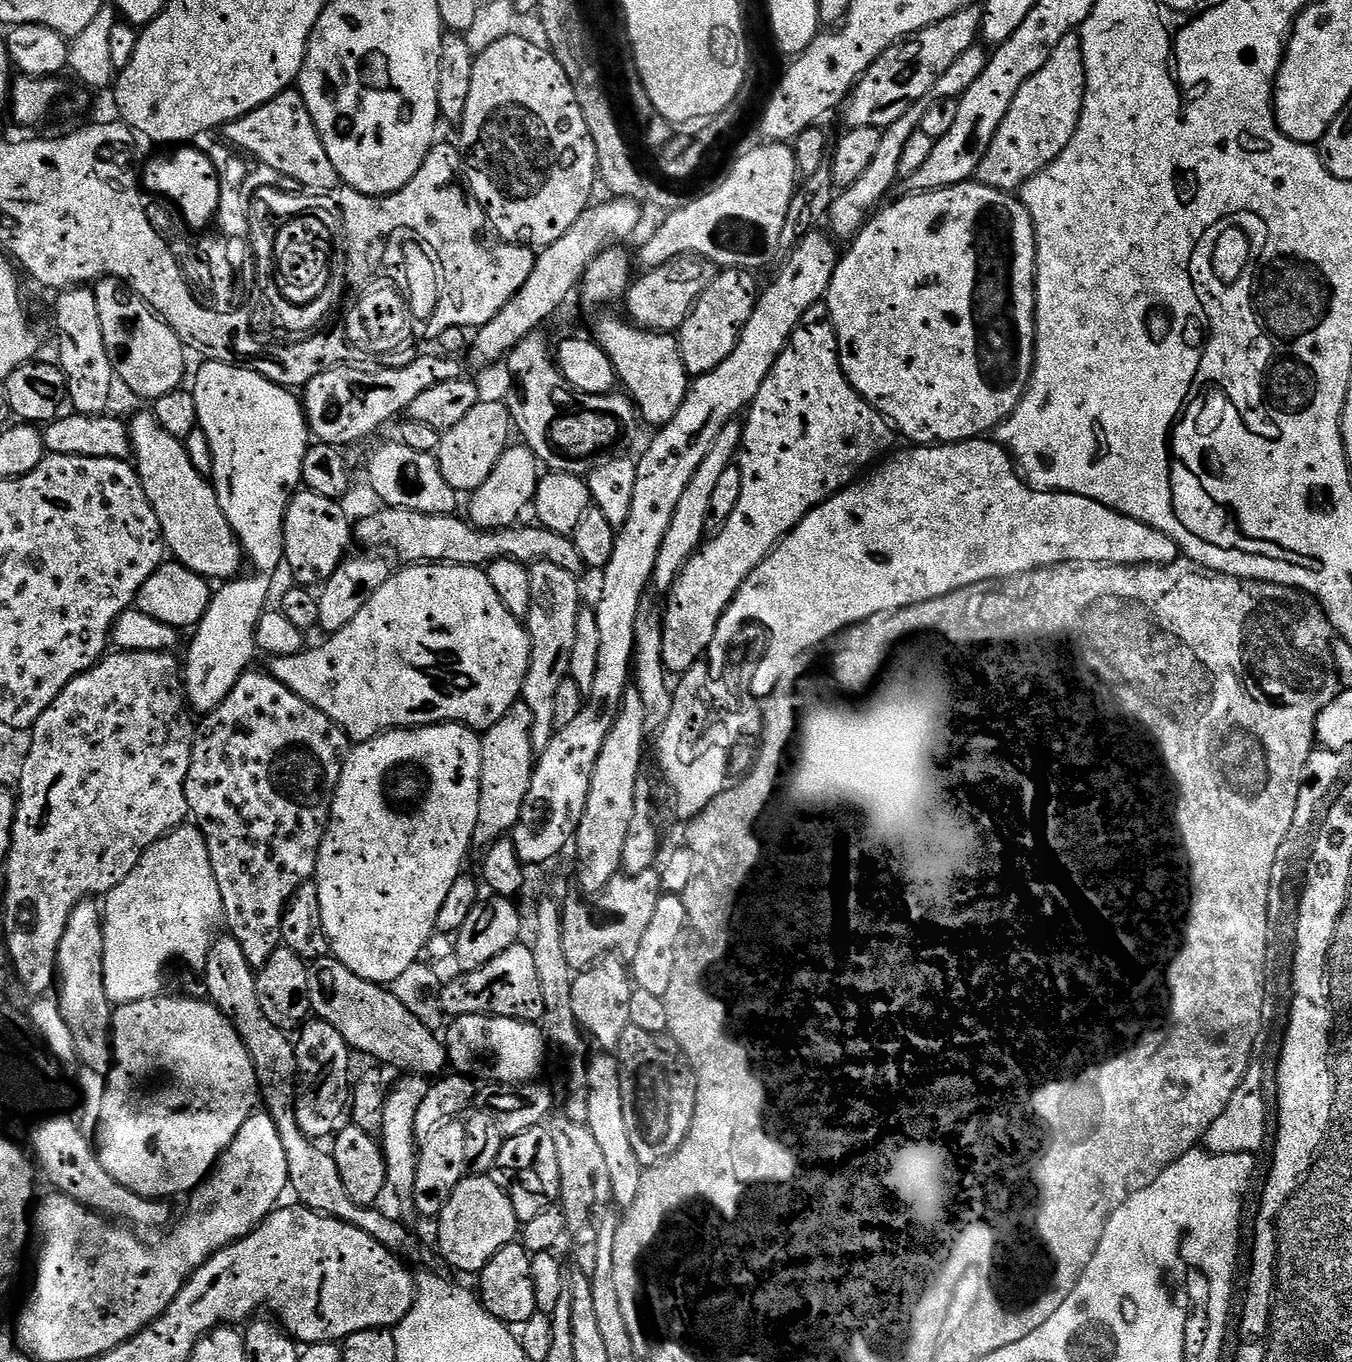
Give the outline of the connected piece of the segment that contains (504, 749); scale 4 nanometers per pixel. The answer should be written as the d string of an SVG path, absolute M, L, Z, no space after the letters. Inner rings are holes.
M517 702L494 722L483 733L480 741L482 750L482 770L480 771L480 801L478 802L478 822L472 835L472 843L477 849L483 850L498 836L511 833L518 822L518 814L522 814L522 802L526 802L526 790L530 790L532 770L536 766L538 753L532 744L532 727L534 726L534 714L530 714L530 706L523 702Z

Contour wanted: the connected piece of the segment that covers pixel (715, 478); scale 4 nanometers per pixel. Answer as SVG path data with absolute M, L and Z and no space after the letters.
M733 422L725 426L722 434L714 438L714 446L710 446L710 454L694 470L694 478L686 482L686 491L682 494L682 499L678 501L678 507L674 510L674 519L670 522L670 530L666 530L666 538L662 538L662 550L658 550L658 562L654 566L651 587L657 588L661 594L671 592L674 582L678 578L680 571L686 566L690 557L695 556L700 550L701 544L705 543L706 535L709 531L708 515L710 514L710 501L714 498L714 489L722 479L722 473L733 467L737 459L742 443L742 428L739 423Z

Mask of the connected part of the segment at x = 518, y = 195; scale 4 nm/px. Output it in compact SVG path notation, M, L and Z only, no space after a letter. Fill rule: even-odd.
M508 35L476 56L474 82L470 86L470 98L466 101L466 114L458 125L460 131L458 147L462 153L462 175L472 191L472 197L484 207L484 214L490 228L500 235L501 241L522 244L533 250L539 250L547 244L558 242L558 238L562 238L562 234L569 232L574 222L578 222L578 218L593 203L592 191L596 188L596 180L598 184L598 161L594 138L586 126L586 118L582 118L582 106L578 106L578 98L574 94L574 86L566 70L562 70L558 58L543 43L535 44L534 41L518 35Z

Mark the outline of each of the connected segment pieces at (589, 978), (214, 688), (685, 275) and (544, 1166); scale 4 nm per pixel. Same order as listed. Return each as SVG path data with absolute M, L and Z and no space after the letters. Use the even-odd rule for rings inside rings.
M609 955L595 961L593 968L577 971L572 977L570 1002L574 1002L574 1018L581 1029L596 1039L597 1049L616 1050L620 1047L620 1036L630 1027L630 994L634 981L629 965L618 957Z
M244 574L221 583L213 591L206 614L191 633L188 657L182 660L184 694L193 713L213 712L228 697L230 690L234 690L238 678L253 667L252 659L258 656L258 618L268 607L268 580L264 576Z
M685 254L666 262L662 266L645 271L645 276L637 275L628 285L627 319L633 324L653 332L675 333L686 322L696 300L704 293L706 286L716 277L718 268L712 261L702 256Z
M541 1126L507 1137L490 1175L492 1181L510 1198L514 1214L520 1219L521 1225L542 1214L542 1210L553 1207L560 1199L560 1175L551 1131Z

